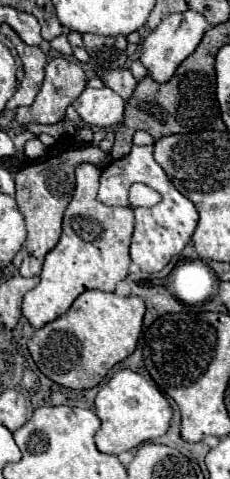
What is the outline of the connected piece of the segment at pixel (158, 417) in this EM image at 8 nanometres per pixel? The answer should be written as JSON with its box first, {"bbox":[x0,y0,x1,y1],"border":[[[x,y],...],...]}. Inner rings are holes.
{"bbox":[95,369,173,460],"border":[[[131,369],[117,371],[99,389],[99,393],[95,397],[95,413],[101,419],[101,427],[95,433],[97,449],[101,453],[113,453],[113,455],[127,451],[127,460],[135,459],[137,449],[143,445],[141,443],[158,443],[157,437],[160,438],[161,435],[167,433],[167,429],[171,425],[171,415],[173,415],[169,401],[163,397],[158,387]]]}

